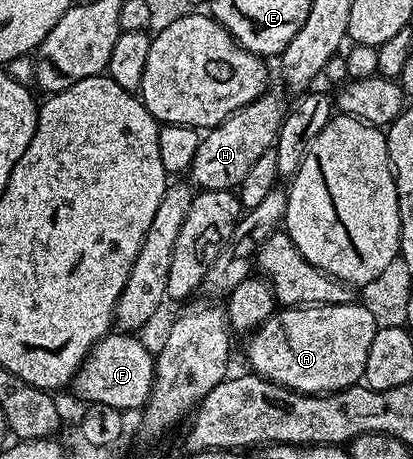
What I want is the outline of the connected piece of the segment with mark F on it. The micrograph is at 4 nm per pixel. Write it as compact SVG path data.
M107 334L102 339L90 347L90 352L82 360L78 367L78 372L72 381L72 389L76 395L86 404L103 404L118 408L124 414L130 414L130 411L141 410L145 408L148 398L152 394L154 385L154 365L156 356L153 351L149 352L134 334Z

